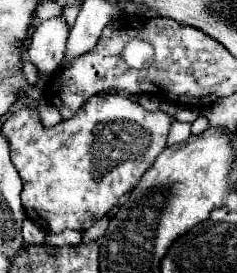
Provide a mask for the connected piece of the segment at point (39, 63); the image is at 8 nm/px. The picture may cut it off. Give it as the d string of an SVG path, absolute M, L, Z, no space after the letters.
M63 18L45 20L35 28L31 44L27 48L27 58L37 68L39 78L47 78L59 70L65 54L67 36L69 28Z

